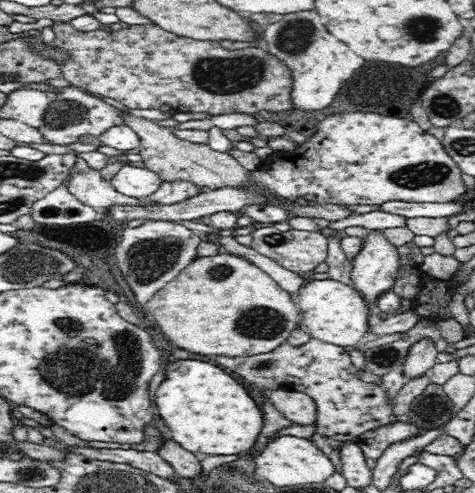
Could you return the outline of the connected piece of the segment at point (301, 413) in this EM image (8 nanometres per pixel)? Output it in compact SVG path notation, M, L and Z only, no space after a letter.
M271 391L270 399L274 407L284 415L284 417L297 423L300 426L315 423L317 415L316 403L306 393L298 391Z

